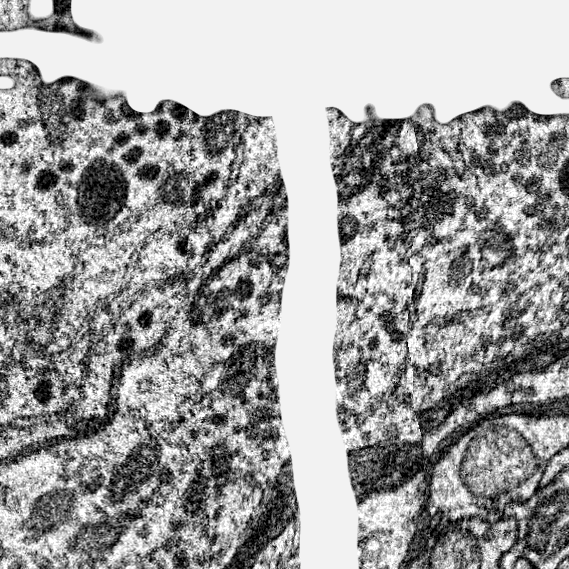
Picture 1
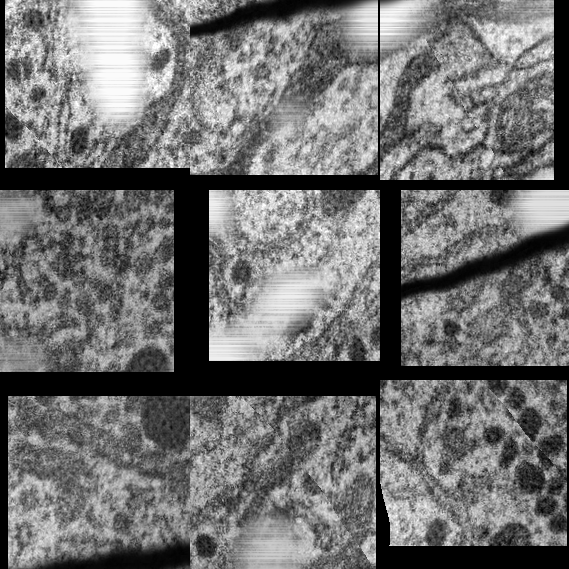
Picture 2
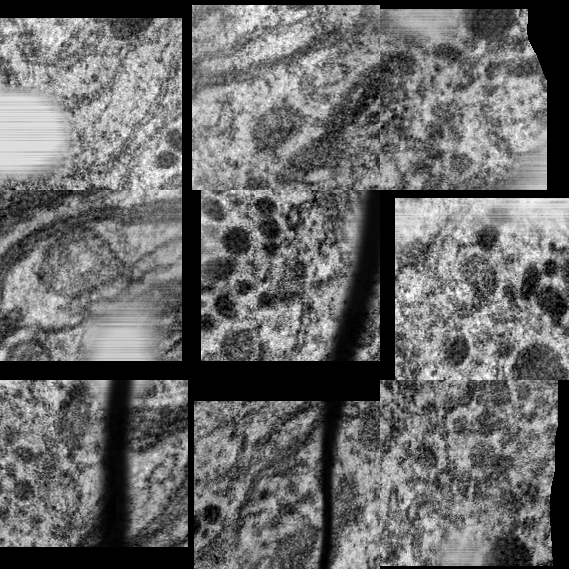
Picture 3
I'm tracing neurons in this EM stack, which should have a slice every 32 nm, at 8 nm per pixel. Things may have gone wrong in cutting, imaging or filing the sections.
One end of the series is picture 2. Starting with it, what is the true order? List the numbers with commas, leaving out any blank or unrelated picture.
2, 3, 1

